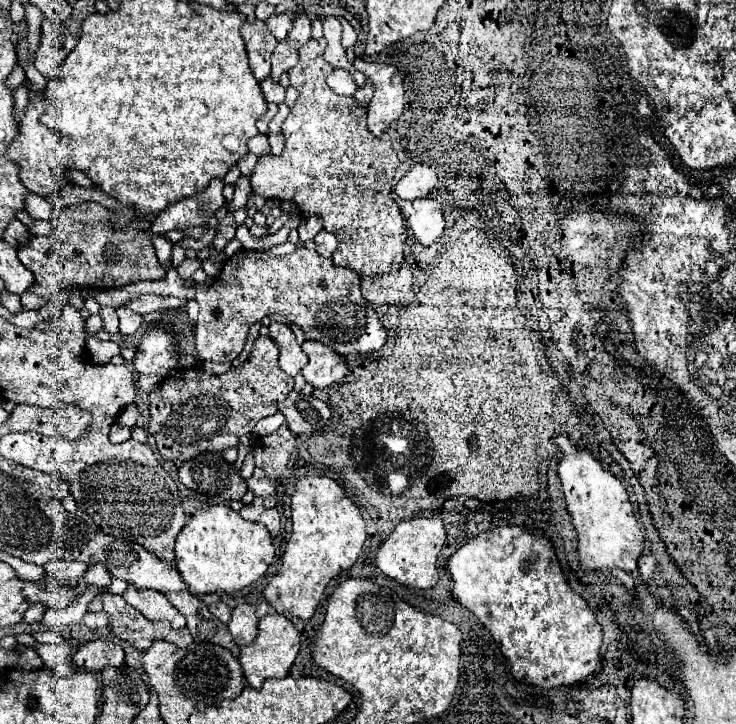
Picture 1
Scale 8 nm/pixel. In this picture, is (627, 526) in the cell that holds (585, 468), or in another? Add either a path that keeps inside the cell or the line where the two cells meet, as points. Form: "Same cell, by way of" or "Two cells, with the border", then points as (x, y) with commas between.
Same cell, by way of (602, 500)

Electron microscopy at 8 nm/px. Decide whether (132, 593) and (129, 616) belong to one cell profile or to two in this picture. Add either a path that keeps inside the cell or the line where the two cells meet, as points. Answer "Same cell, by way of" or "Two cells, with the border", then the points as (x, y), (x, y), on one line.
Two cells, with the border (122, 595), (128, 604), (134, 606), (148, 620), (153, 620), (154, 622), (168, 621), (172, 628), (175, 629), (187, 627)

